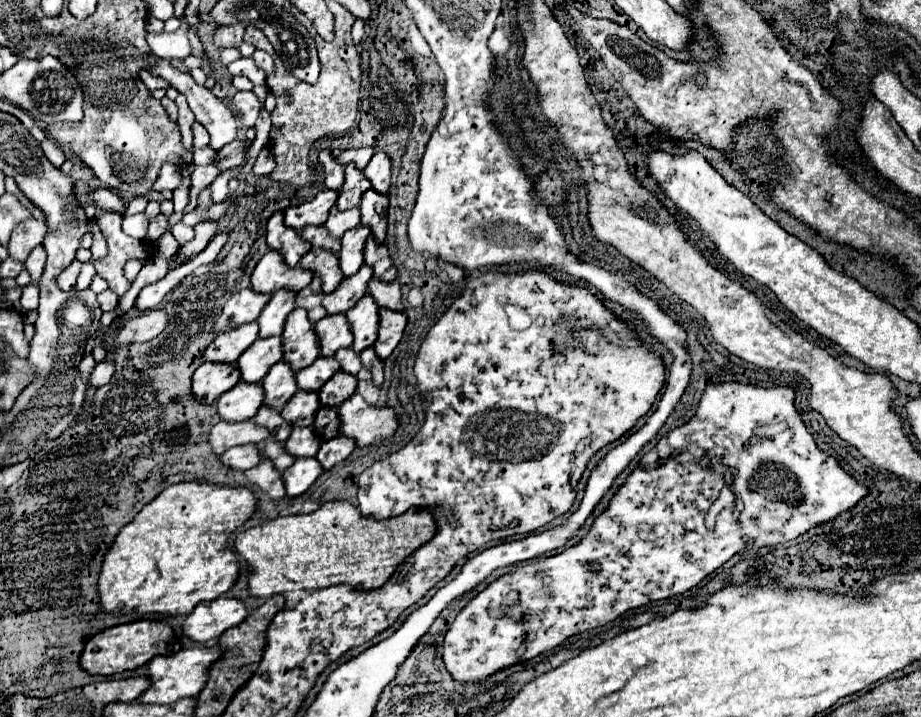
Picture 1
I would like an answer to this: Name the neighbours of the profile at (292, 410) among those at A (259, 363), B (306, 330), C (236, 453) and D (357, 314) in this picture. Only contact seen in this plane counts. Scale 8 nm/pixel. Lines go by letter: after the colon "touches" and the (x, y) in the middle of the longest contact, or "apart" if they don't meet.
A: apart
B: apart
C: apart
D: apart

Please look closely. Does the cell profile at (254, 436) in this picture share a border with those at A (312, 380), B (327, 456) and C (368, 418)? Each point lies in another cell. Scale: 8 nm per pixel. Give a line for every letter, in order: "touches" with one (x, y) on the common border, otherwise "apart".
A: apart
B: apart
C: apart

